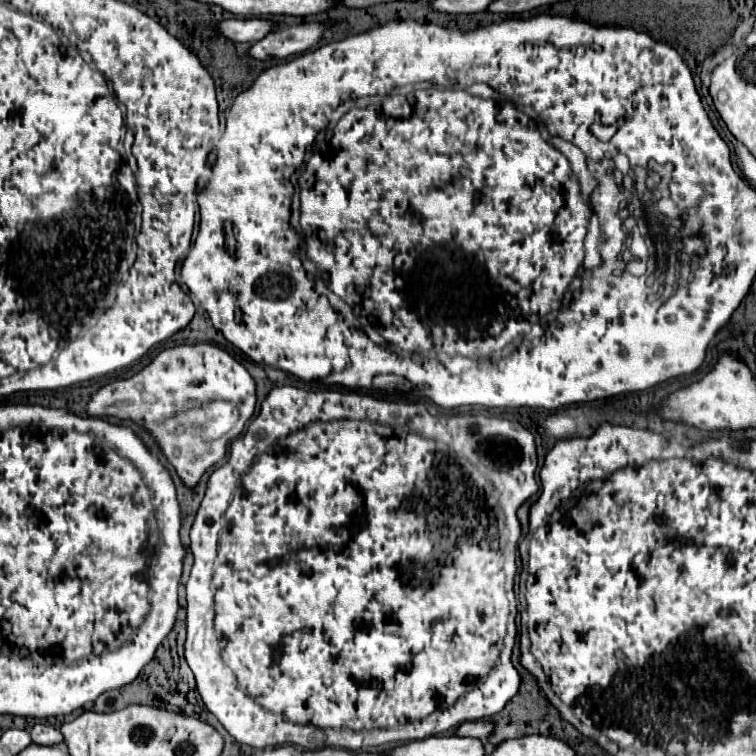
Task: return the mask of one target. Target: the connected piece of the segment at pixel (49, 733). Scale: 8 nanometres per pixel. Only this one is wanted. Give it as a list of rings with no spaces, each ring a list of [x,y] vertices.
[[[45,723],[33,725],[31,739],[37,745],[57,745],[57,743],[63,743],[63,735],[59,733],[59,729],[55,729],[53,725],[45,725]]]

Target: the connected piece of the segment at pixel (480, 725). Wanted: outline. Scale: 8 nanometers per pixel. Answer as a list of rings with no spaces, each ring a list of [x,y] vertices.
[[[467,721],[463,725],[457,727],[455,735],[459,737],[477,737],[477,739],[487,739],[493,731],[493,725],[491,723],[485,723],[485,721]]]

